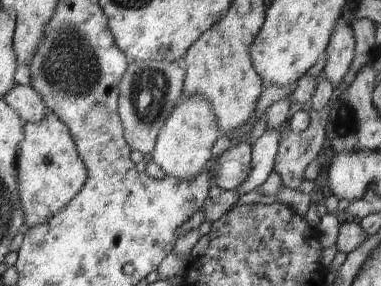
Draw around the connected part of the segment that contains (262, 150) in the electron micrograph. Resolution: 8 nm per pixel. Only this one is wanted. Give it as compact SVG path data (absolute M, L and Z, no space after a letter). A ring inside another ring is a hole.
M267 130L256 140L252 146L249 174L233 192L236 197L256 191L269 178L275 166L280 133Z

